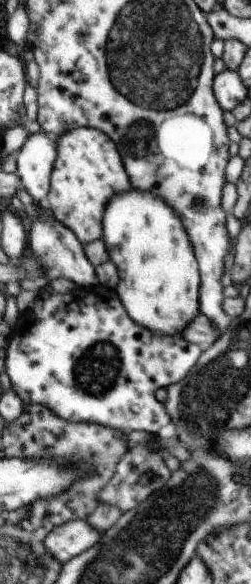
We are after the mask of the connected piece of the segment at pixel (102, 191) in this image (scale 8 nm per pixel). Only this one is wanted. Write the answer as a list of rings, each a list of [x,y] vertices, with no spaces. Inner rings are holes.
[[[79,128],[56,136],[56,141],[57,159],[53,164],[45,205],[55,219],[68,227],[85,246],[102,239],[107,203],[111,197],[131,191],[133,181],[117,144],[106,133],[93,128]]]

